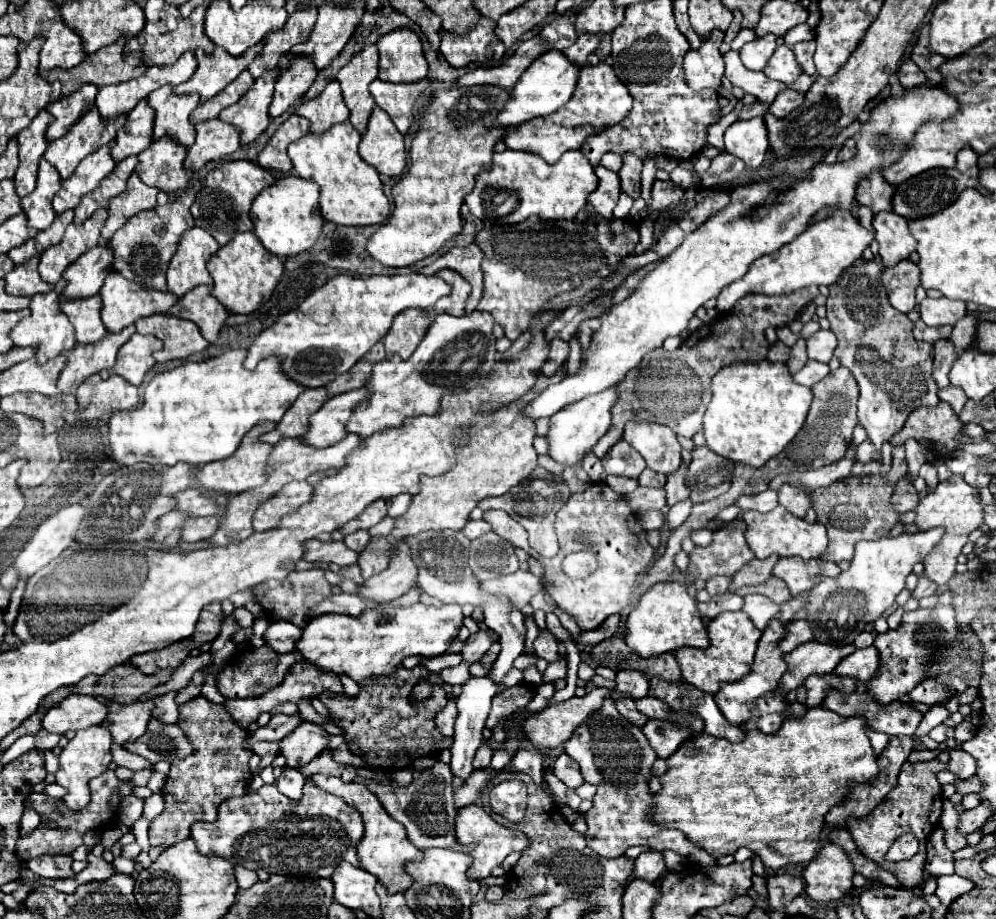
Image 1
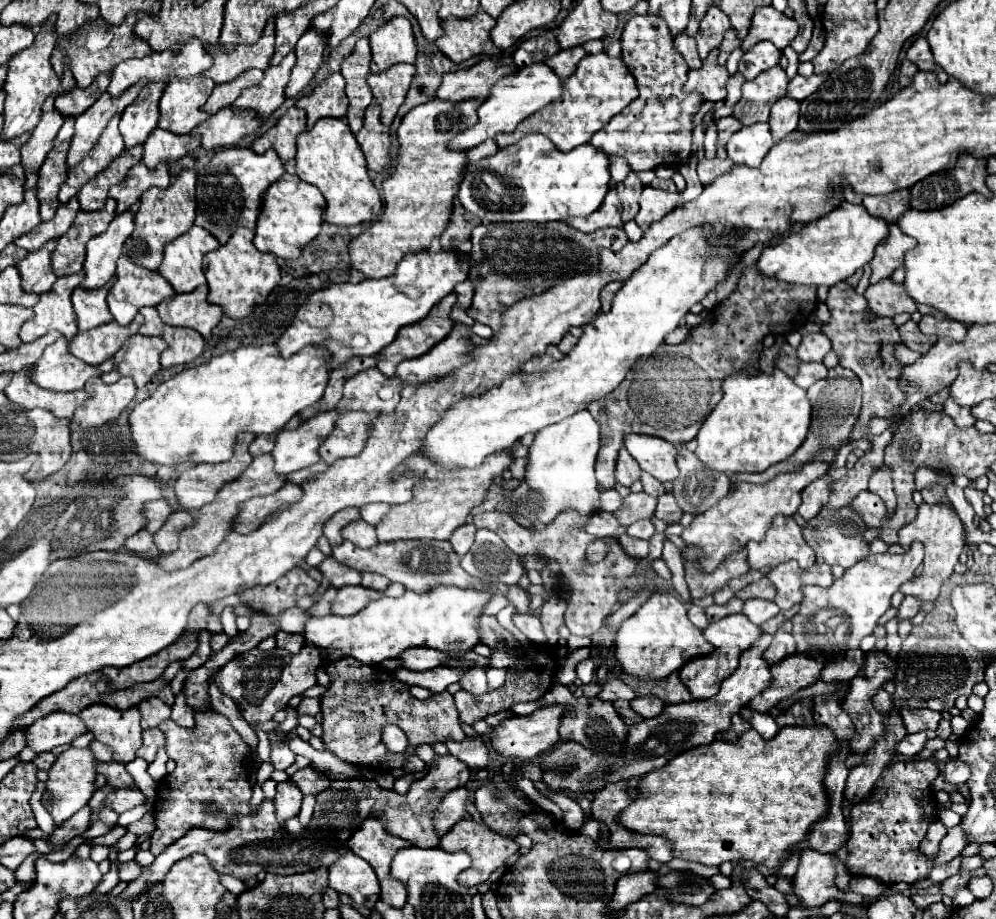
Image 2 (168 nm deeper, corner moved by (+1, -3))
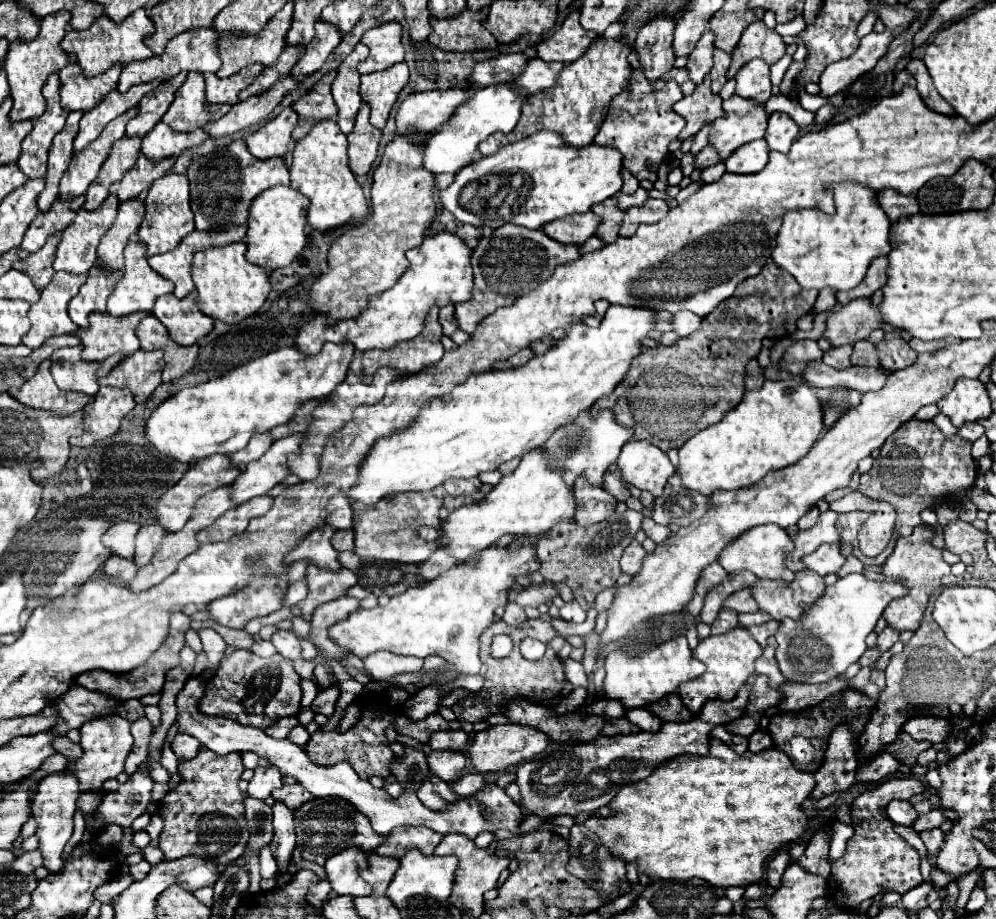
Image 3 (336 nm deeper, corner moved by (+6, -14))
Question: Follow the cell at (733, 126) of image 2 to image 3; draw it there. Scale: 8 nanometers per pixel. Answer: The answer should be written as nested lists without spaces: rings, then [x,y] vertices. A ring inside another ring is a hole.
[[[710,144],[704,146],[702,152],[696,154],[696,168],[708,168],[708,166],[720,162],[720,158],[718,158],[716,154],[718,154],[718,152],[716,152],[714,146],[710,146]]]

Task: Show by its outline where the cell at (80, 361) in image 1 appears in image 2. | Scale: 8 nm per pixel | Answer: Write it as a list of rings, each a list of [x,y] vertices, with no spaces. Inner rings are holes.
[[[137,315],[133,319],[133,323],[127,327],[117,325],[117,321],[109,321],[105,325],[99,325],[97,329],[89,329],[85,333],[79,331],[69,345],[69,351],[89,365],[99,365],[105,359],[113,357],[125,343],[125,339],[129,339],[133,333],[137,333],[141,323],[143,323],[143,317]]]

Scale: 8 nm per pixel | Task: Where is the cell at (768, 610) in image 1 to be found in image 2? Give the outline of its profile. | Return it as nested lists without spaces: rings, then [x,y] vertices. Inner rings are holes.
[[[749,599],[749,601],[745,601],[745,605],[743,605],[743,613],[745,613],[755,625],[761,625],[761,623],[765,623],[767,619],[775,617],[775,615],[779,613],[779,607],[773,605],[773,601]]]

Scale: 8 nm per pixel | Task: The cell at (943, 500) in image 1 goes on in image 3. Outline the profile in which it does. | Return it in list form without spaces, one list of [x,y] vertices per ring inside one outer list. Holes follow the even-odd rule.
[[[920,524],[910,536],[906,538],[898,538],[896,540],[896,548],[894,552],[888,556],[888,560],[882,566],[882,572],[886,576],[898,578],[900,582],[904,582],[908,586],[908,596],[904,598],[896,598],[888,604],[888,608],[884,610],[884,618],[888,622],[888,626],[896,628],[896,630],[916,630],[922,622],[922,614],[926,610],[926,604],[930,600],[930,594],[940,588],[940,580],[944,574],[950,574],[950,564],[944,562],[942,558],[942,548],[936,548],[932,542],[938,536],[938,530],[928,526],[928,524]]]

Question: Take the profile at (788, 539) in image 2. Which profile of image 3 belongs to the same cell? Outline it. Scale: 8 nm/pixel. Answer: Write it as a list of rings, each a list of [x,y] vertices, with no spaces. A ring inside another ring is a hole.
[[[764,524],[760,528],[748,530],[742,540],[736,540],[736,544],[730,544],[724,554],[720,554],[720,564],[726,568],[728,574],[750,570],[758,578],[770,578],[770,580],[794,580],[794,572],[786,566],[786,556],[794,550],[794,544],[786,531],[776,524]]]

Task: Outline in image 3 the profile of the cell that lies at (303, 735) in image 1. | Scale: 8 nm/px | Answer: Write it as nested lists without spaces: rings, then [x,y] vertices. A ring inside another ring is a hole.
[[[258,766],[254,770],[254,778],[248,784],[248,796],[264,800],[272,794],[272,790],[282,786],[282,774],[276,766]]]

